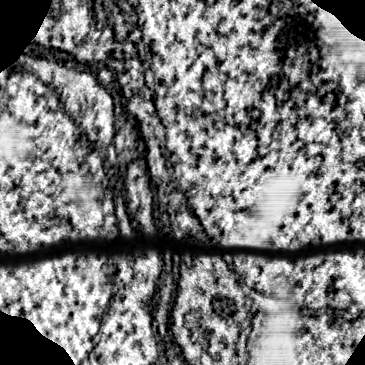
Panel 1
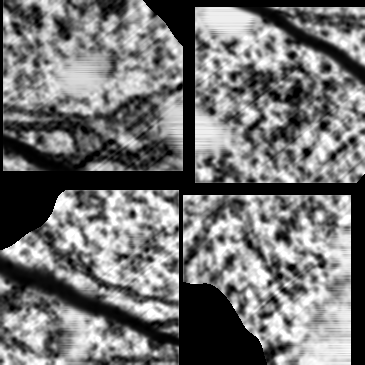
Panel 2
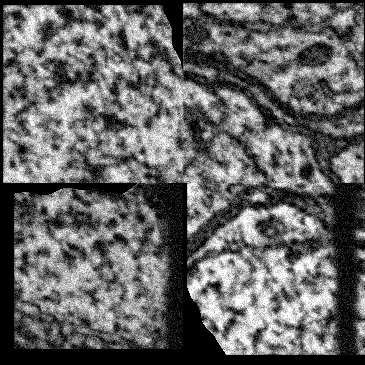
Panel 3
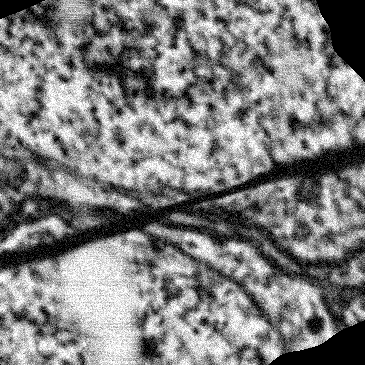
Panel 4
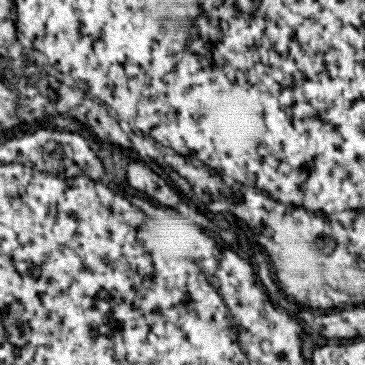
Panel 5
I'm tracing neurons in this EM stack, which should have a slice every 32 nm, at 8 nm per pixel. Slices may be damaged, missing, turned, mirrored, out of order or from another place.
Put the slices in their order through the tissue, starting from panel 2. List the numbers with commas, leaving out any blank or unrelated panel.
2, 5, 4, 3, 1

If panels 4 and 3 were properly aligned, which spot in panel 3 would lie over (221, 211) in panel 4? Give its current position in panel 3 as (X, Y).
(206, 57)

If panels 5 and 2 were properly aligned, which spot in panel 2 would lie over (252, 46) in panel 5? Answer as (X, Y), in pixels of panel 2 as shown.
(235, 115)

